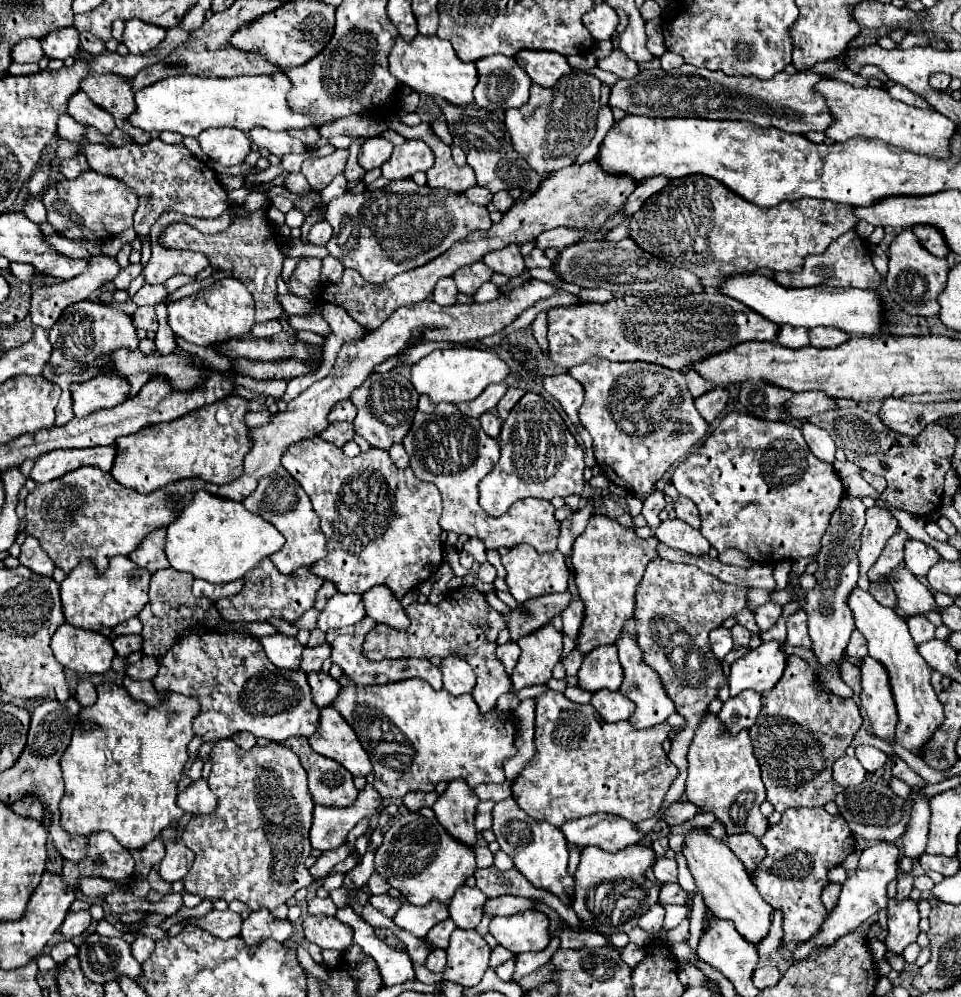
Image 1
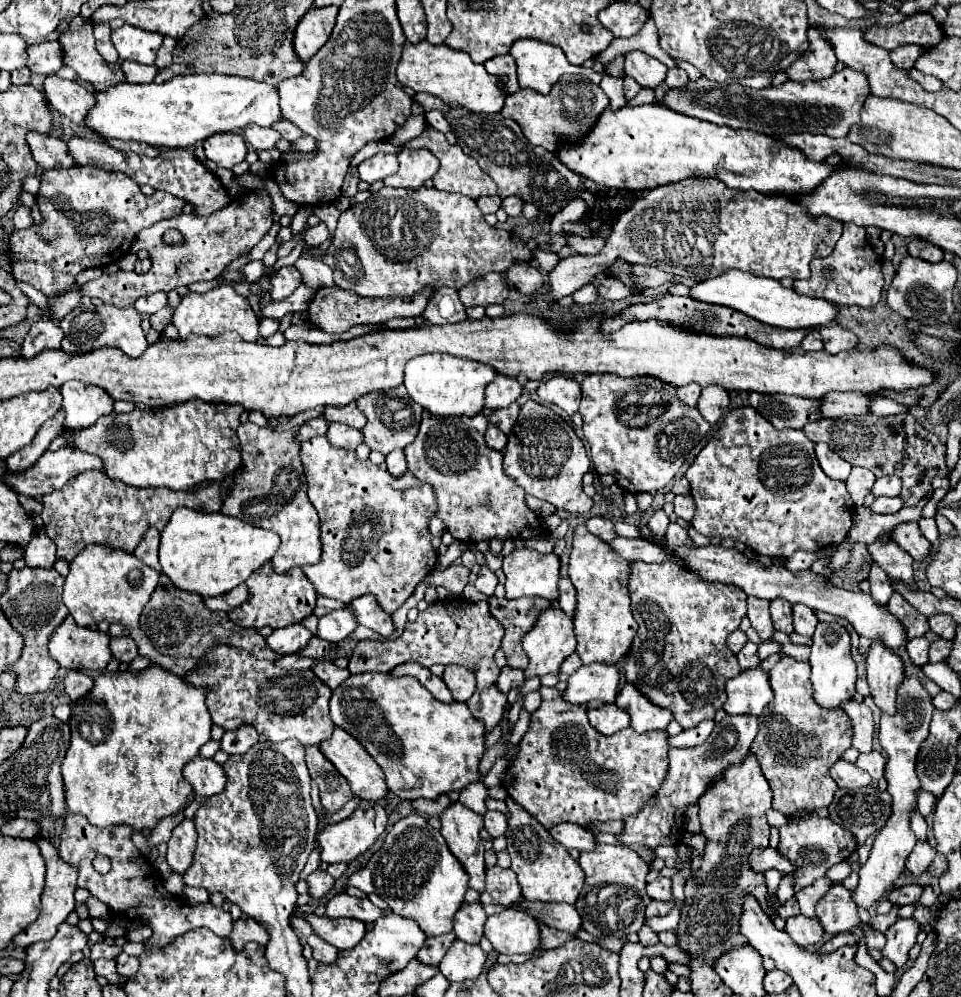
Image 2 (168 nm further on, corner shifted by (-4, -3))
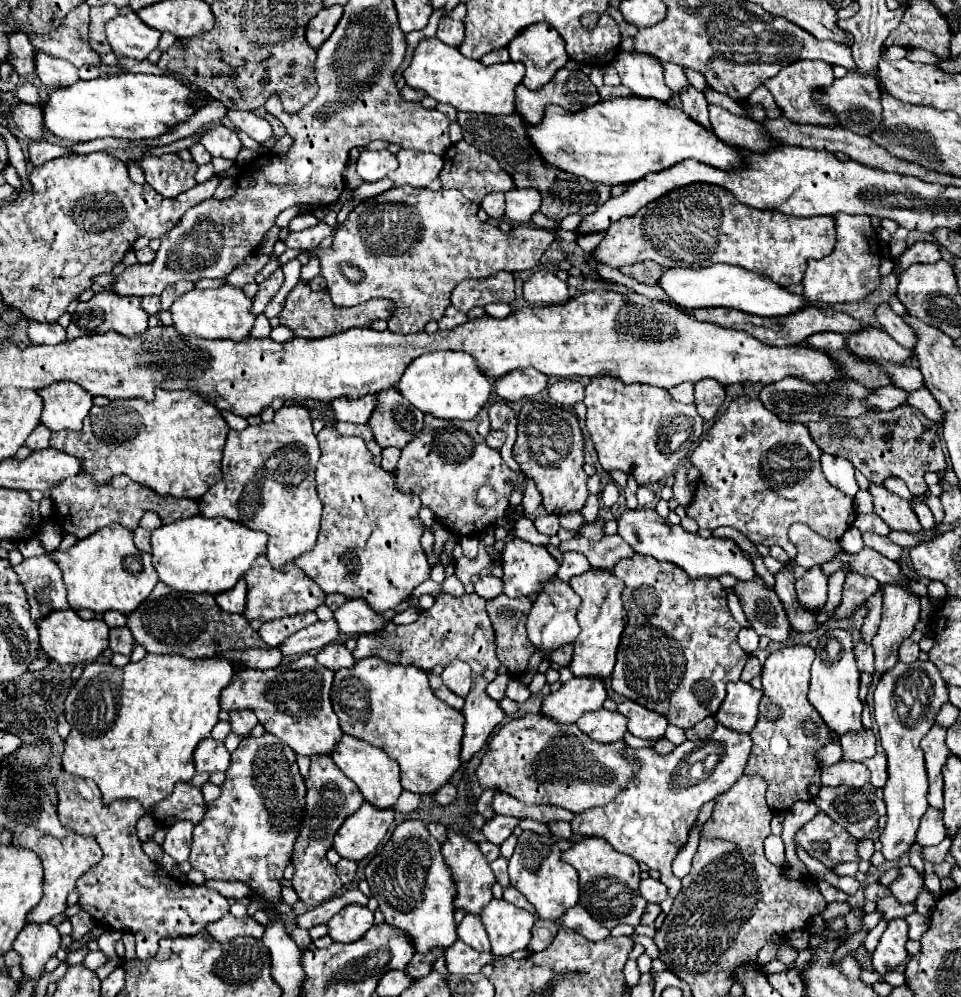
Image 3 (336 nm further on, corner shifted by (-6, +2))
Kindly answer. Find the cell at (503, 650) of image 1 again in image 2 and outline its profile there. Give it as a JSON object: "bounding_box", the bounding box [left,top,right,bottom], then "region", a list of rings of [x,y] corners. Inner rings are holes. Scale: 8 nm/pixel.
{"bounding_box":[498,667,524,693],"region":[[[502,667],[500,671],[500,677],[498,677],[498,689],[502,693],[508,693],[512,687],[518,687],[524,683],[524,677],[522,677],[522,669],[512,669],[512,667]]]}

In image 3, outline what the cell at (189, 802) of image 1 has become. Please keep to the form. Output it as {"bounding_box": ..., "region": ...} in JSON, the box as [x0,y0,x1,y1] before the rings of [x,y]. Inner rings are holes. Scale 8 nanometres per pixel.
{"bounding_box":[194,738,230,772],"region":[[[204,738],[194,750],[194,764],[196,770],[206,772],[226,772],[230,762],[230,752],[226,750],[224,742],[214,738]]]}

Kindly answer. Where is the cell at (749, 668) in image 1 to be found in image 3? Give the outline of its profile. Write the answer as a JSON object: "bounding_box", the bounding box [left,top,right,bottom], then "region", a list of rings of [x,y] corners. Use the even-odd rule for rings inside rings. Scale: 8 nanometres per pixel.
{"bounding_box":[714,682,762,734],"region":[[[746,682],[728,684],[728,694],[720,704],[714,720],[726,728],[732,728],[740,734],[748,734],[758,718],[758,702],[762,698],[762,690],[754,690]]]}

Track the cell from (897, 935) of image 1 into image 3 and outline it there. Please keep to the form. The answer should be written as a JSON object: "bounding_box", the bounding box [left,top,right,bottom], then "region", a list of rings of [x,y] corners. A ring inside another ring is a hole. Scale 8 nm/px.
{"bounding_box":[872,918,908,976],"region":[[[896,918],[888,922],[888,928],[880,936],[880,942],[872,954],[872,968],[880,976],[884,976],[890,970],[896,970],[902,966],[908,958],[908,952],[904,948],[908,940],[908,924],[904,918]]]}

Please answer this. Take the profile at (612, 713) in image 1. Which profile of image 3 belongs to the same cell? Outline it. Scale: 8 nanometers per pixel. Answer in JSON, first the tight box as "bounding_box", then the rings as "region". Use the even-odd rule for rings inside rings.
{"bounding_box":[576,708,628,744],"region":[[[600,708],[596,712],[582,714],[576,720],[576,726],[598,744],[612,744],[626,734],[626,722],[628,720],[624,720],[620,712]]]}

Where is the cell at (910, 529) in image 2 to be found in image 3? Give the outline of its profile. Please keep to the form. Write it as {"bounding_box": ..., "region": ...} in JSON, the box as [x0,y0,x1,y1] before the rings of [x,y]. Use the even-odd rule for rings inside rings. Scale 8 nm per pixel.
{"bounding_box":[868,482,922,532],"region":[[[870,482],[868,492],[872,494],[874,514],[878,514],[892,530],[904,530],[904,532],[922,530],[908,500],[902,500],[900,496],[888,492],[882,484],[874,484],[874,482]]]}

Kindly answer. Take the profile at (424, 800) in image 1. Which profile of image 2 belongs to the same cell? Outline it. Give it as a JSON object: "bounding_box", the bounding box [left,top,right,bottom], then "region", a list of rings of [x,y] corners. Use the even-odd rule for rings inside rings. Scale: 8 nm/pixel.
{"bounding_box":[412,795,450,817],"region":[[[442,795],[442,797],[436,797],[436,799],[414,799],[414,801],[412,801],[414,811],[416,811],[418,815],[422,815],[422,817],[440,815],[448,805],[450,805],[448,795]]]}

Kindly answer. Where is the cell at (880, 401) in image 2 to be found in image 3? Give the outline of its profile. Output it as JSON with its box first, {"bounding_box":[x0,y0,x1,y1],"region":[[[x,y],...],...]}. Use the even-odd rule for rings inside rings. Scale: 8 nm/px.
{"bounding_box":[908,388,944,424],"region":[[[926,388],[914,390],[914,392],[910,394],[910,398],[908,398],[908,404],[914,406],[914,408],[918,408],[918,410],[922,410],[930,420],[942,424],[942,420],[944,420],[944,412],[942,412],[940,404],[936,404],[934,396],[932,396]]]}

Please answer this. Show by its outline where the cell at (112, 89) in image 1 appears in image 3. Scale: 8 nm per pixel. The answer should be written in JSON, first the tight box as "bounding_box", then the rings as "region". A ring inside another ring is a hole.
{"bounding_box":[28,4,100,68],"region":[[[80,4],[70,10],[60,26],[48,34],[28,34],[30,44],[46,54],[62,58],[76,68],[84,64],[100,66],[98,54],[88,44],[88,4]]]}

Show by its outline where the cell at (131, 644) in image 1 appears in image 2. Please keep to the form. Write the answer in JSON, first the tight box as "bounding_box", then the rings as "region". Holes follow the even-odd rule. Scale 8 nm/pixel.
{"bounding_box":[110,637,138,663],"region":[[[112,637],[110,649],[112,649],[112,655],[122,663],[130,663],[132,659],[138,657],[138,645],[132,637]]]}

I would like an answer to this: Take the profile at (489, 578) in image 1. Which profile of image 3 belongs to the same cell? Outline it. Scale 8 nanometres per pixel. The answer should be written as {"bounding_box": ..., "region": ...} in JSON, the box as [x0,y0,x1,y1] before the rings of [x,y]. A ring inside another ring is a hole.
{"bounding_box":[474,574,502,600],"region":[[[488,574],[488,576],[482,576],[482,578],[474,584],[474,588],[476,588],[476,594],[478,594],[480,598],[492,600],[492,598],[496,598],[496,596],[502,592],[502,580],[500,580],[500,578],[494,578],[492,574]]]}

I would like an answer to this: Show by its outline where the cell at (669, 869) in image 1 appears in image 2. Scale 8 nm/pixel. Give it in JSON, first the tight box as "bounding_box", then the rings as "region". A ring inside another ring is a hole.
{"bounding_box":[646,877,672,901],"region":[[[656,877],[654,881],[648,883],[646,891],[656,901],[668,901],[668,899],[672,899],[670,887],[672,887],[672,879],[668,879],[668,877]]]}

